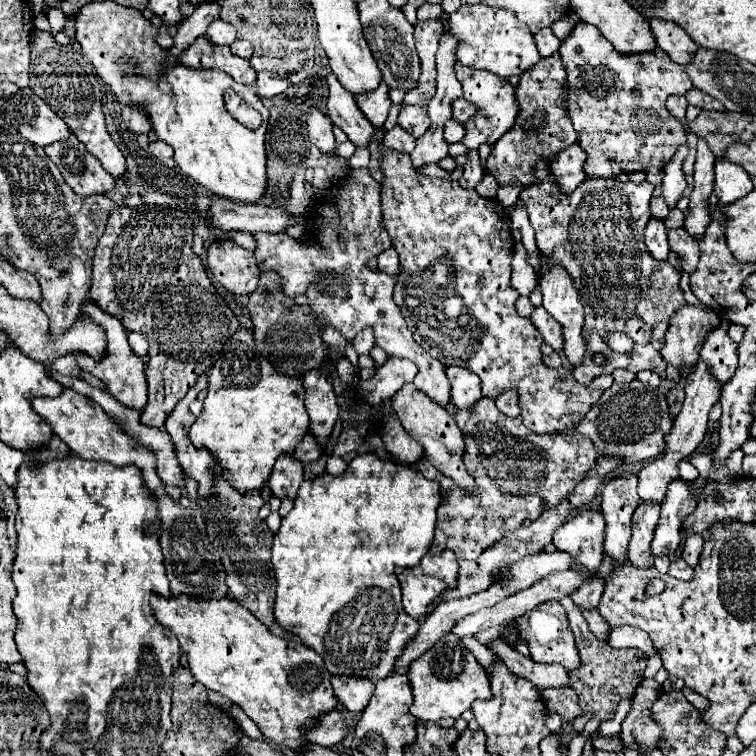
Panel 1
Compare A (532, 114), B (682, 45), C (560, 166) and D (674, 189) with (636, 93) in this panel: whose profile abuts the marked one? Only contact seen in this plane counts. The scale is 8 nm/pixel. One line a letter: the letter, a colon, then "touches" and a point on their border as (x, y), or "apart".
A: touches (566, 97)
B: touches (669, 56)
C: touches (586, 158)
D: touches (674, 154)

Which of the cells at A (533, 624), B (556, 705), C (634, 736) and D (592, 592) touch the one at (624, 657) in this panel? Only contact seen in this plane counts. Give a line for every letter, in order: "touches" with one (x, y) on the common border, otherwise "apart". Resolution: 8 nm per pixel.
A: touches (573, 635)
B: touches (577, 697)
C: touches (637, 687)
D: touches (575, 603)

